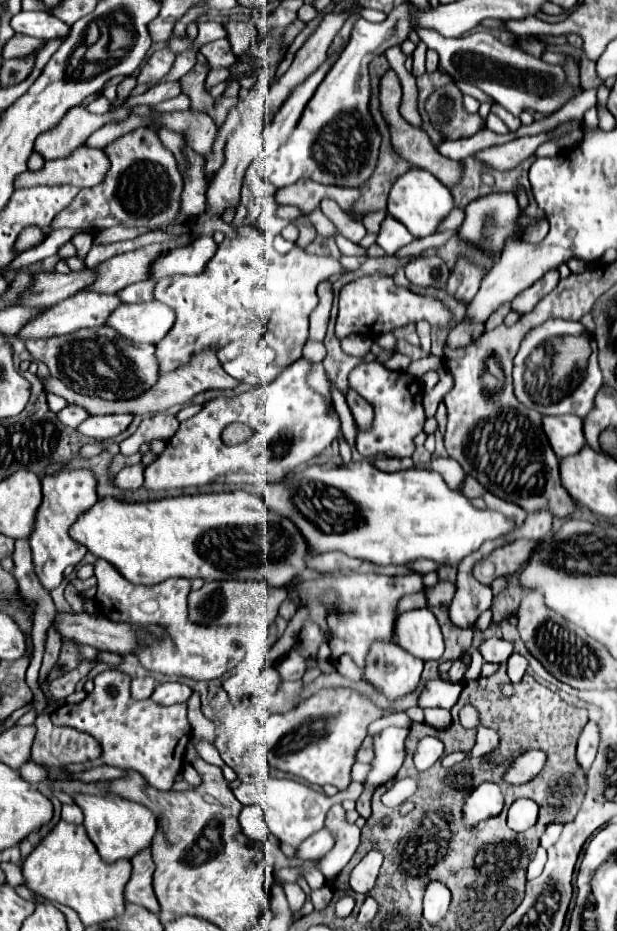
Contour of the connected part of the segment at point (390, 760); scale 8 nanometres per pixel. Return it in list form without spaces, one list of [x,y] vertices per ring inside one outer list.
[[[387,727],[375,735],[375,759],[371,763],[373,771],[365,779],[365,785],[383,785],[397,775],[399,767],[407,757],[405,753],[407,735],[409,729],[397,727]]]

